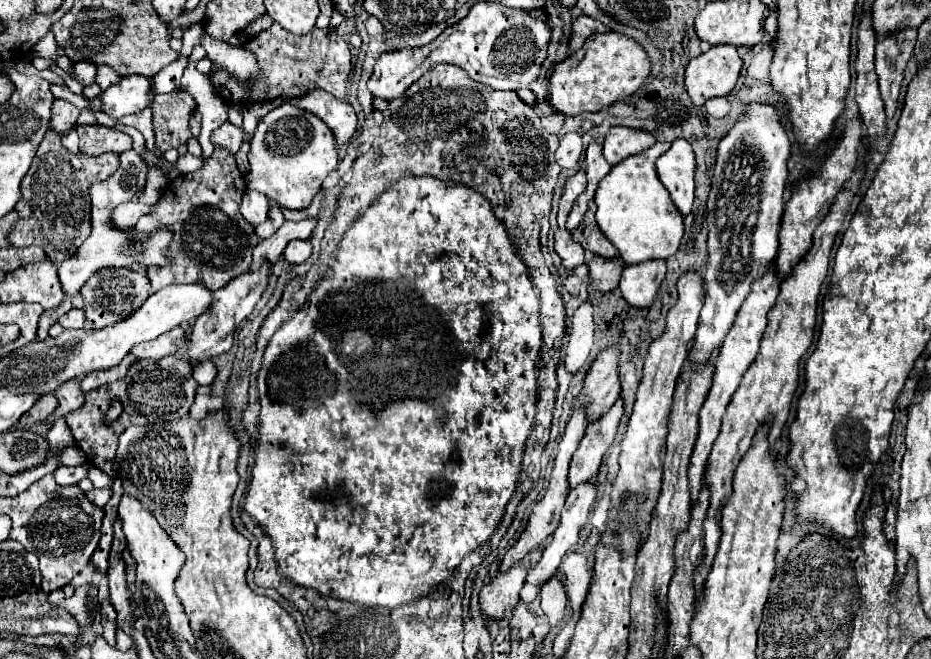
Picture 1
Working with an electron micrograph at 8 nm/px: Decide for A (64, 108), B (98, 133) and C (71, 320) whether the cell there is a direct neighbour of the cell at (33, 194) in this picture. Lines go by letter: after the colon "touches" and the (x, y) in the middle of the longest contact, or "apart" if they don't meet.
A: touches (55, 131)
B: touches (99, 155)
C: apart

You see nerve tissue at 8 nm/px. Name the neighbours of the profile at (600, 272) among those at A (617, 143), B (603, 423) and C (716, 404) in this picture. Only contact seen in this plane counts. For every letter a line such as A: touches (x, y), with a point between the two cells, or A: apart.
A: apart
B: apart
C: apart

